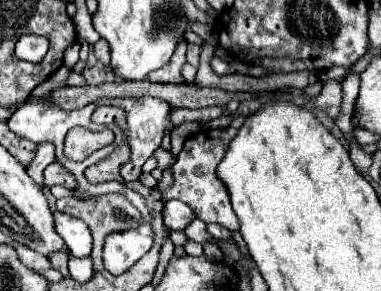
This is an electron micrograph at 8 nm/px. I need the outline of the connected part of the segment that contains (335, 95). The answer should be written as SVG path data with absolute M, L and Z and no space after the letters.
M335 80L325 82L321 94L313 100L313 104L319 110L325 110L335 120L337 114L339 114L339 106L341 106L341 84L335 82Z

